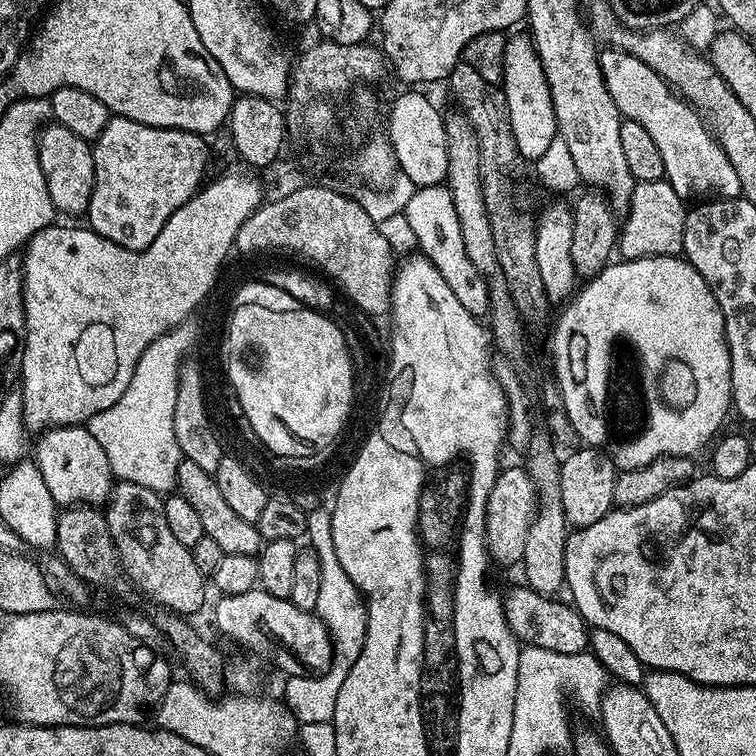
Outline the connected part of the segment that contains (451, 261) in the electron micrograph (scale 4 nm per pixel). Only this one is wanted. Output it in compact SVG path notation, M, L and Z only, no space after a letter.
M428 182L425 188L420 188L408 201L402 205L402 211L406 222L410 222L410 230L414 230L414 238L416 239L416 248L429 260L431 264L436 266L439 273L442 274L443 280L448 288L454 292L454 296L458 302L466 310L469 310L472 316L480 318L489 311L491 307L491 287L489 281L480 269L476 268L466 254L466 246L462 237L462 228L459 225L457 210L454 209L453 196L450 194L447 185L440 182Z

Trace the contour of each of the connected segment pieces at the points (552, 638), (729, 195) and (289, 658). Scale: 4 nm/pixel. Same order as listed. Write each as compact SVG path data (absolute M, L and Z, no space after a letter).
M527 586L512 588L503 593L504 613L510 630L524 646L545 648L551 652L561 652L563 656L581 655L580 651L589 647L590 625L581 616L579 608L571 603L559 604L559 599L540 596Z
M628 50L599 53L600 69L606 86L618 106L621 117L636 120L654 138L662 154L664 174L674 190L685 198L723 198L734 200L741 195L738 174L730 166L724 149L707 127L700 128L702 117L689 101L681 98L650 66L643 64Z
M257 586L242 594L221 595L216 604L216 628L238 640L244 647L253 648L257 657L265 656L277 664L289 677L319 674L332 660L332 639L328 627L315 612L298 610L291 600L274 598L274 594Z

